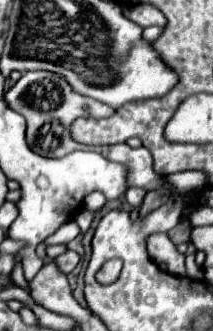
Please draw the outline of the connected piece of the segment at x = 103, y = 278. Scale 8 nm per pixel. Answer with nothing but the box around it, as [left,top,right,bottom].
[98,260,122,284]

